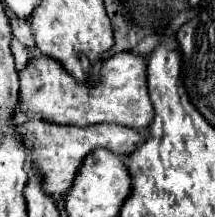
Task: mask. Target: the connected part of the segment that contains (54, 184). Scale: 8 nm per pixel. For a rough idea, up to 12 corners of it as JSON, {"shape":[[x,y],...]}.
{"shape":[[29,119],[17,131],[43,189],[71,189],[83,159],[103,147],[123,159],[147,133],[115,125]]}

